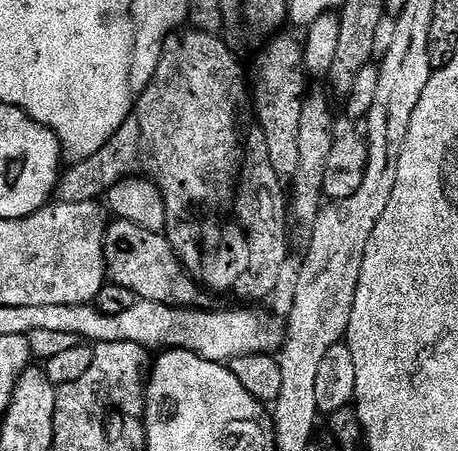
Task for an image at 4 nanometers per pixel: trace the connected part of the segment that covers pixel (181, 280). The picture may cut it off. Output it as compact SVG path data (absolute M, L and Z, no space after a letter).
M113 220L104 231L104 267L111 284L134 291L141 301L162 303L175 309L195 309L206 296L195 277L184 268L164 233L145 231L135 223Z

